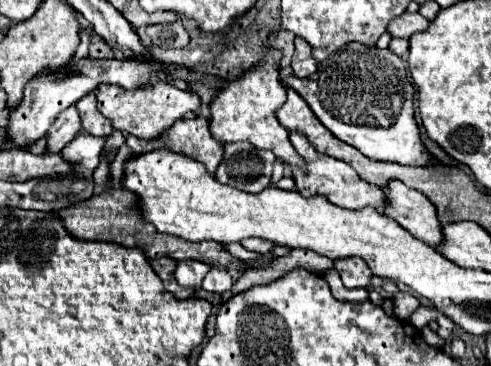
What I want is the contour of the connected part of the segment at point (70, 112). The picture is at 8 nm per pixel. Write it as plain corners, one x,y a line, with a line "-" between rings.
70,106
62,112
62,116
58,116
58,120
52,124
46,140
48,140
48,146
46,146
46,152
50,154
56,154
60,152
70,140
74,140
78,136
78,132
82,130
82,120
78,116
78,108

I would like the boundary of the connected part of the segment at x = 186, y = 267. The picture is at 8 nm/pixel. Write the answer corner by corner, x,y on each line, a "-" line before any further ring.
180,260
176,264
176,272
174,272
174,278
178,280
180,286
186,286
186,288
200,288
206,272
210,270
208,264
200,262
200,260

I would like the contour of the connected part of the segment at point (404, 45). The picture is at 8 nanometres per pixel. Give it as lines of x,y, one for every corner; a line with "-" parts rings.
401,38
392,39
389,49
400,58
406,59
409,54
409,41

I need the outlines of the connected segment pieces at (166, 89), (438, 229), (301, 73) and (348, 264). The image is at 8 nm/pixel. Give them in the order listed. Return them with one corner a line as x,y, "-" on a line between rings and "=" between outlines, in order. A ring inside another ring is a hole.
154,82
152,88
140,88
140,90
124,90
120,86
112,86
112,84
102,84
98,88
98,110
112,120
114,128
126,134
134,134
142,140
158,140
158,136
162,136
162,132
166,132
166,128
172,128
178,120
182,120
186,114
194,112
200,108
200,96
190,92
190,90
182,90
176,88
174,84
160,84
=
392,180
388,186
388,206
384,214
426,244
434,248
444,244
442,224
434,204
422,192
412,190
398,180
=
296,38
292,70
294,70
294,76
298,76
298,78
308,78
316,70
316,60
310,54
310,44
306,44
306,40
302,40
302,38
=
362,258
334,260
334,268
342,276
346,288
360,288
364,284
370,284
372,280
372,272
366,268
366,262

